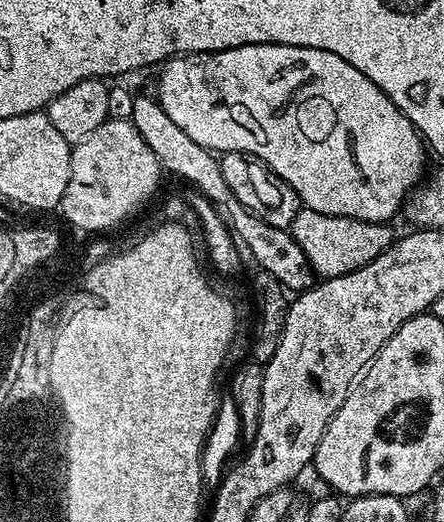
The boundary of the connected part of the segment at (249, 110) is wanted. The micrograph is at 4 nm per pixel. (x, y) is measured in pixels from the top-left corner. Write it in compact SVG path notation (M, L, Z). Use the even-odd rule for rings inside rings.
M264 42L210 54L174 56L160 70L155 98L187 136L212 152L238 150L253 154L295 190L306 210L385 224L388 218L398 217L406 198L426 173L427 146L420 132L375 83L367 80L359 68L351 68L343 56L319 48ZM304 86L305 114L277 114Z

